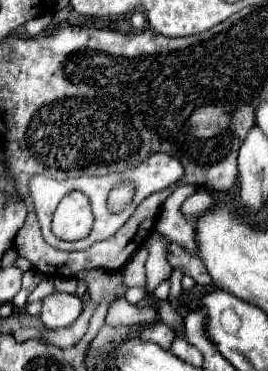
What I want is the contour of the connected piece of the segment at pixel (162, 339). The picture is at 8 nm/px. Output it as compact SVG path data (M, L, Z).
M152 323L140 331L142 341L152 341L152 343L160 345L162 349L170 349L174 337L176 337L174 331L166 323Z

